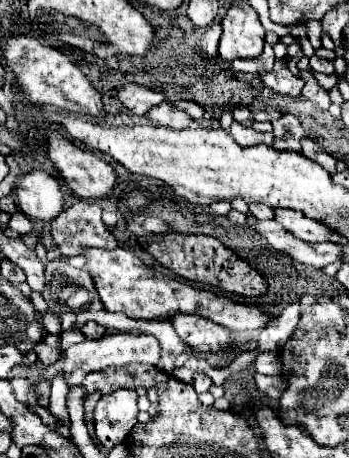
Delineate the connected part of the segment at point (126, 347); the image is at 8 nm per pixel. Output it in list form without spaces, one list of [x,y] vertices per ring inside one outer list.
[[[109,333],[101,339],[89,339],[89,341],[83,341],[79,345],[65,349],[63,357],[51,365],[45,365],[45,367],[39,367],[37,363],[23,365],[23,373],[25,373],[31,389],[35,391],[35,399],[39,401],[39,383],[41,381],[53,381],[53,377],[61,375],[61,377],[65,377],[67,387],[73,389],[73,387],[81,385],[81,381],[85,379],[87,373],[103,371],[107,367],[121,367],[121,365],[129,365],[129,363],[157,365],[159,363],[159,341],[153,335],[145,335],[145,333]]]

